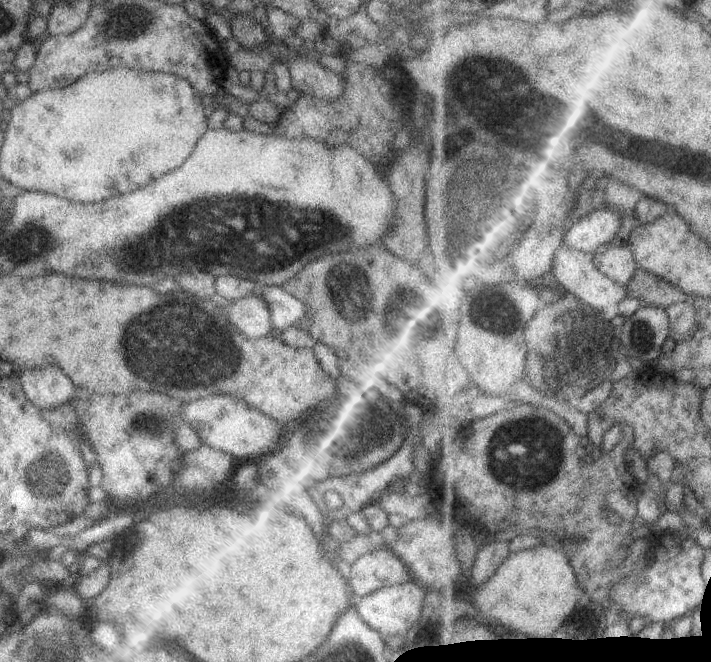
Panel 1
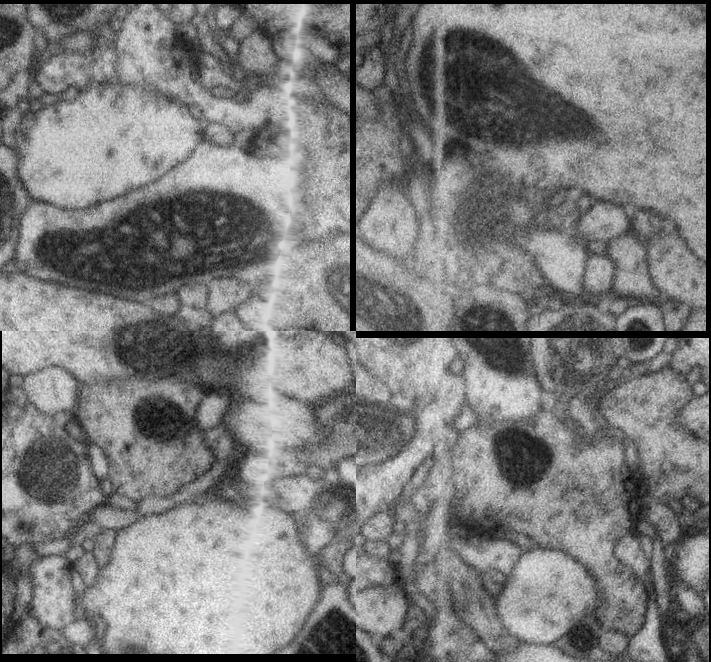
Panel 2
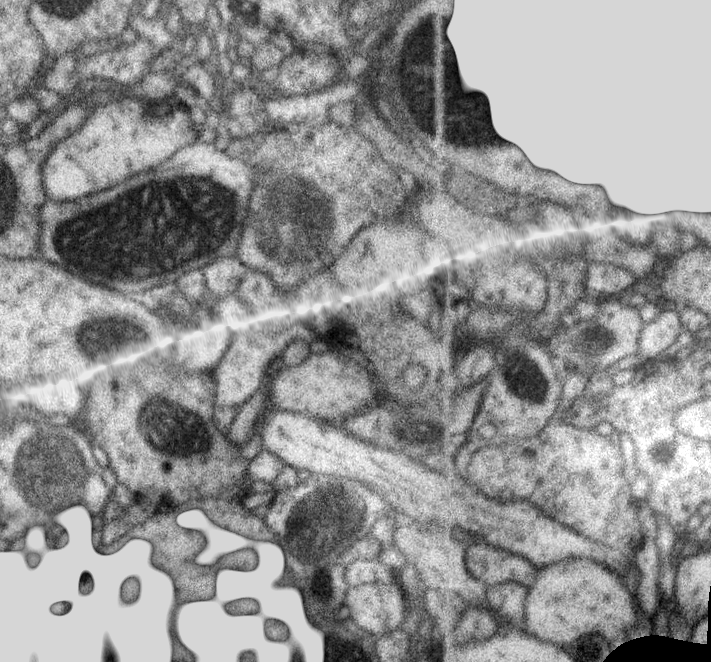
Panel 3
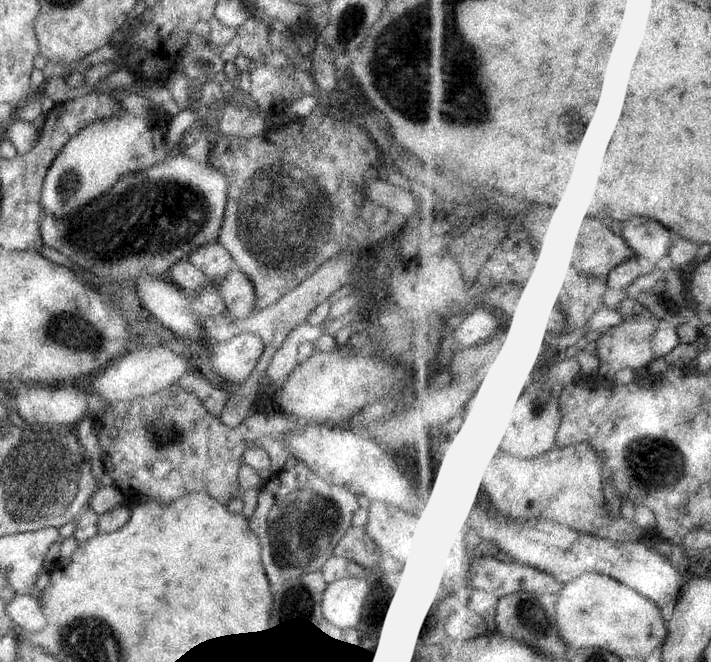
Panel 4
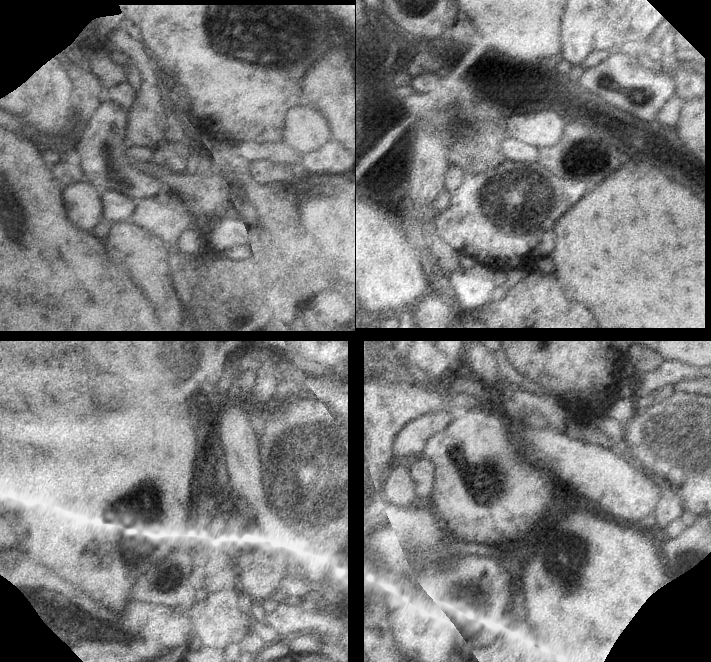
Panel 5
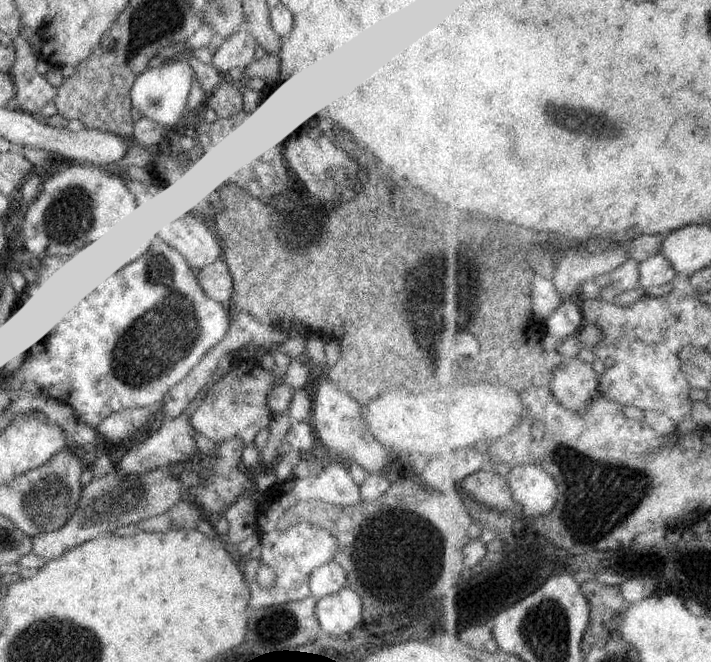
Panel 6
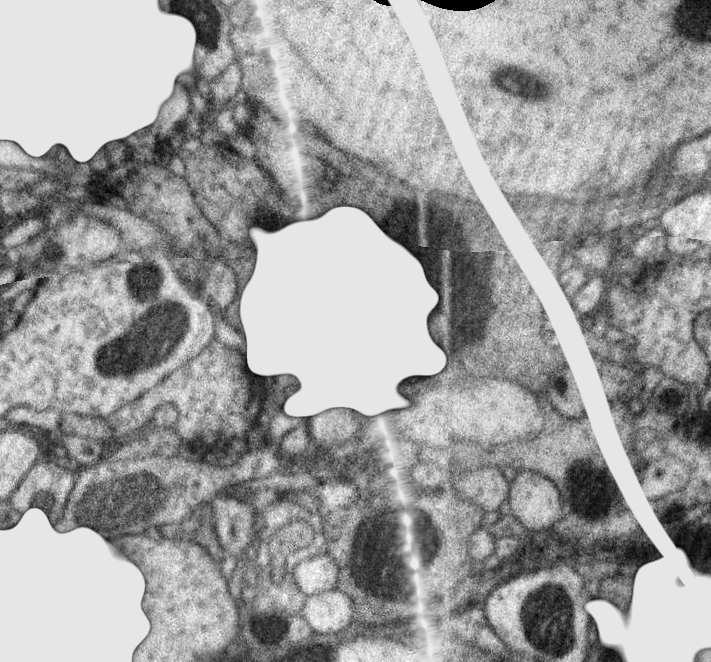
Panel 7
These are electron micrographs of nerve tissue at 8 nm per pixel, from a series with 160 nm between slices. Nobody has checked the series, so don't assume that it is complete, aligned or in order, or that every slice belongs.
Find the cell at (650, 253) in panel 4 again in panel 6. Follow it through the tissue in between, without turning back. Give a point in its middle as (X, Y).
(690, 249)

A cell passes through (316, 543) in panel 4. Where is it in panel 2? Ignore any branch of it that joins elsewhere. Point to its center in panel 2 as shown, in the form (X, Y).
(341, 495)

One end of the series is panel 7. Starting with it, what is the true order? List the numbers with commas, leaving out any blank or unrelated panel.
7, 6, 5, 4, 3, 2, 1

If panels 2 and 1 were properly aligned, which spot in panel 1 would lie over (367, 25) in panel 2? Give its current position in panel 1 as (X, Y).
(367, 35)

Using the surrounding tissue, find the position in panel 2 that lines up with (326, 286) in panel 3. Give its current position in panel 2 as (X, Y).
(325, 278)

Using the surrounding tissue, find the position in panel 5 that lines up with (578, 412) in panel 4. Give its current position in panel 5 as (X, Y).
(247, 117)

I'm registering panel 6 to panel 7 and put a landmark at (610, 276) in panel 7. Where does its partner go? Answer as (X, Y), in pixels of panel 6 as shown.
(599, 301)

